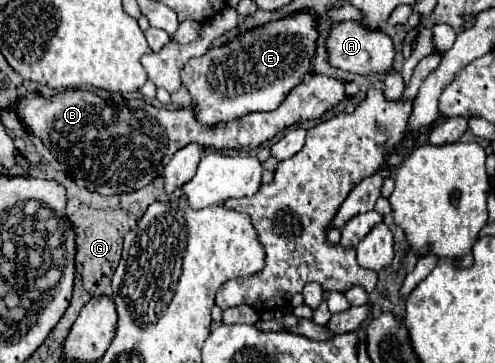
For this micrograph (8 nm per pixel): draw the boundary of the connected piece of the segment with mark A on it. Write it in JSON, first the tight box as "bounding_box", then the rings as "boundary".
{"bounding_box":[326,21,394,75],"boundary":[[[342,21],[336,23],[328,37],[326,37],[326,53],[328,63],[332,67],[338,67],[342,71],[358,73],[358,75],[374,75],[374,73],[388,73],[394,61],[394,43],[392,39],[382,31],[368,31],[358,21]]]}

